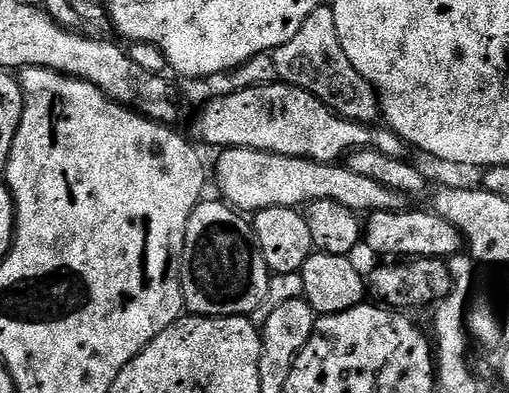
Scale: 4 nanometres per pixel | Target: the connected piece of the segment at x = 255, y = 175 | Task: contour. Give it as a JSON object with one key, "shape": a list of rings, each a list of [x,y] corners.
{"shape":[[[226,148],[219,154],[222,155],[214,170],[218,190],[223,194],[219,195],[238,212],[257,212],[277,206],[302,208],[316,200],[336,200],[336,204],[344,204],[344,208],[359,216],[375,210],[404,210],[408,206],[407,195],[384,188],[376,184],[376,180],[368,180],[368,176],[356,176],[356,172],[342,164],[310,162],[306,158],[289,158],[244,148]]]}

